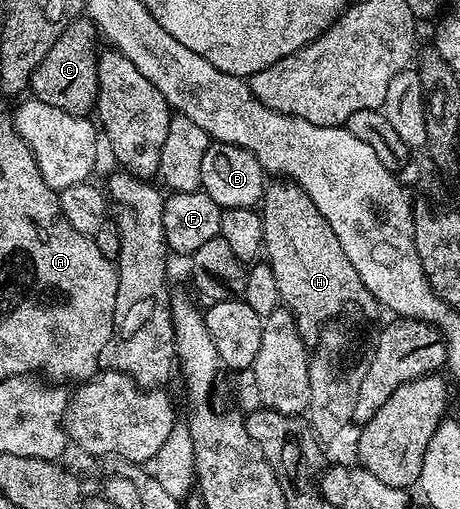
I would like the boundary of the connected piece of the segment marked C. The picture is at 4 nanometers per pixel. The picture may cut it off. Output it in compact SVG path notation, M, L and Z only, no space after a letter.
M83 16L72 20L72 24L68 24L68 28L60 32L60 40L52 44L48 56L40 60L36 72L30 77L29 93L44 104L52 104L52 108L60 108L60 112L68 112L72 116L89 115L98 101L98 54L94 50L94 38L96 39L96 31L89 18Z

